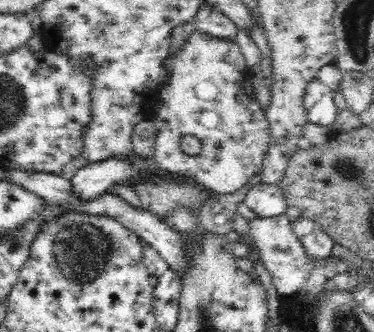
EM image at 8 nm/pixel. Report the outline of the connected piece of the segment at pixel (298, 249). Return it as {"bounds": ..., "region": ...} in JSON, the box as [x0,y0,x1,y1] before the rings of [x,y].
{"bounds":[249,214,322,299],"region":[[[286,214],[269,218],[258,217],[250,222],[249,233],[255,238],[255,245],[259,252],[259,260],[270,272],[280,299],[295,296],[303,287],[311,270],[322,260],[315,260],[309,256],[305,246],[292,231],[290,220]]]}

